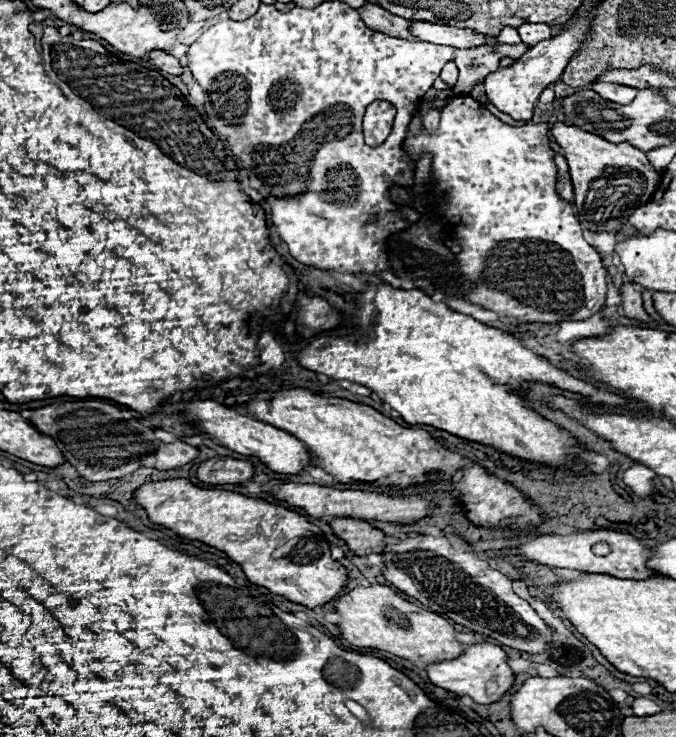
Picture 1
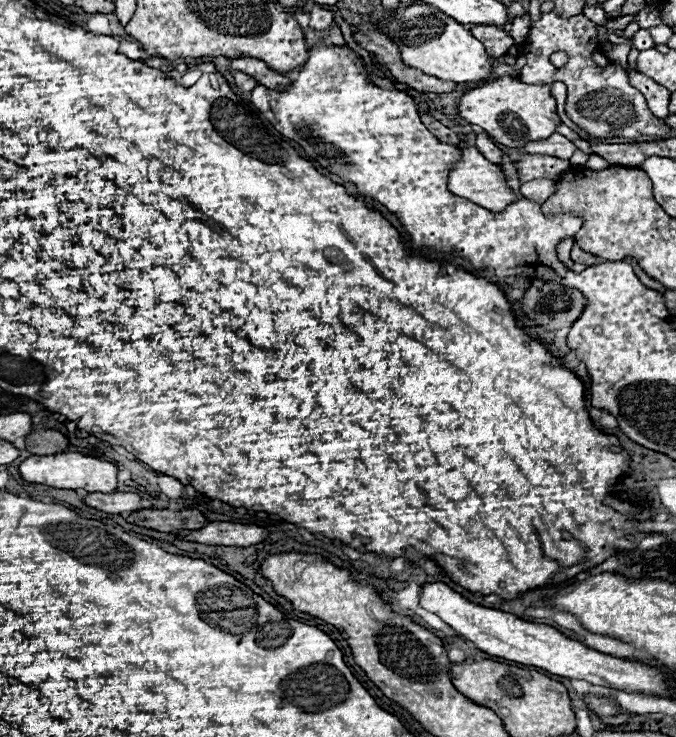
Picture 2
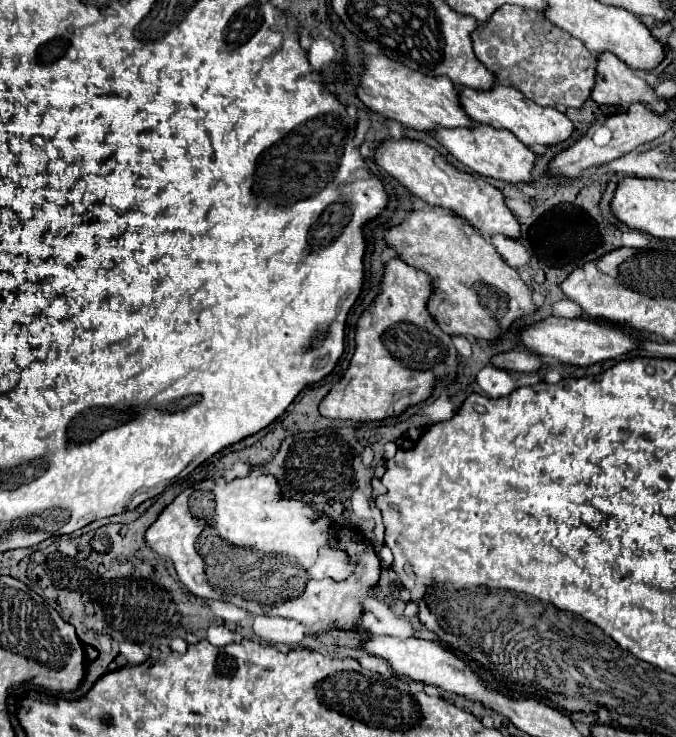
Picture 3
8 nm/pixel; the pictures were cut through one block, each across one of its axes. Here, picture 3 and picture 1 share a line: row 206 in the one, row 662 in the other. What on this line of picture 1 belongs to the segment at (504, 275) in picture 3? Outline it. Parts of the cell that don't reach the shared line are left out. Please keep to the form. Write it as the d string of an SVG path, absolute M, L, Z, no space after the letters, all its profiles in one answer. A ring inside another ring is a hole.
M358 586L352 592L344 592L338 600L334 600L334 610L342 618L338 626L342 636L354 646L386 650L420 666L438 660L454 660L454 656L460 656L464 650L464 646L456 640L454 626L448 624L448 620L418 608L388 586Z

